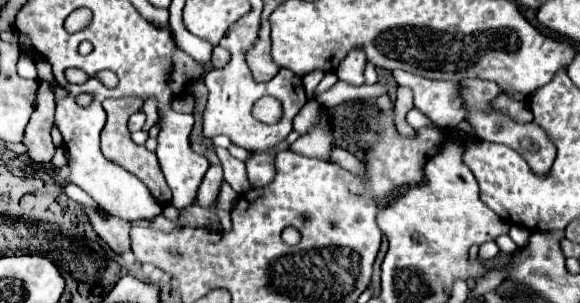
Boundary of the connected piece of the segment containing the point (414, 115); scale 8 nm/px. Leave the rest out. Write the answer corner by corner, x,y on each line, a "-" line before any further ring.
411,109
409,113
407,113
407,121
409,121
409,125
413,125
415,129
421,129
421,127
437,127
439,131
445,131
443,127
439,127
437,123
433,123
429,117
425,117
419,109

